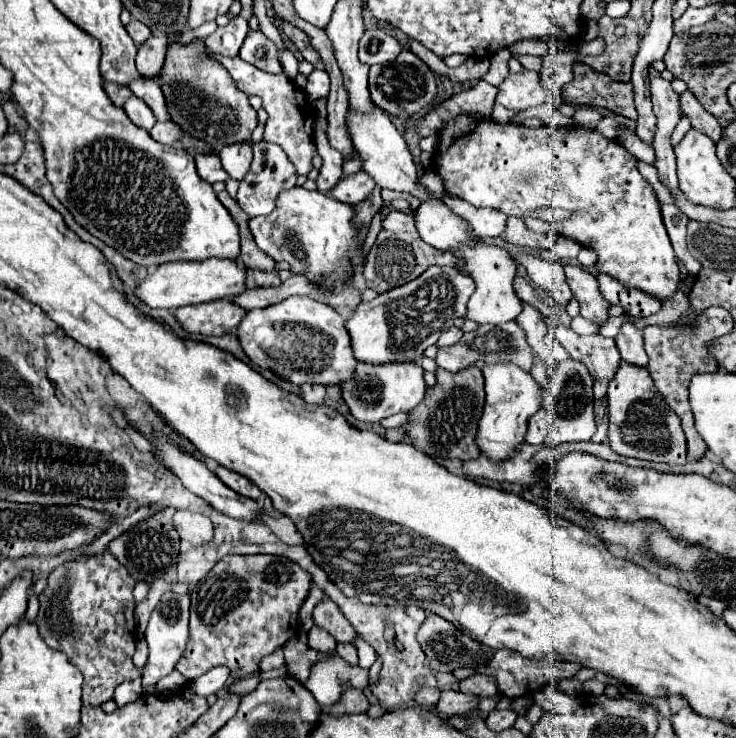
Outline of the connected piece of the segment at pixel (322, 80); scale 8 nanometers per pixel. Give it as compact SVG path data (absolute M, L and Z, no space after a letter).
M314 69L308 75L308 85L304 89L308 101L316 101L316 99L328 95L328 91L330 91L330 77L328 77L328 73L322 71L322 69Z

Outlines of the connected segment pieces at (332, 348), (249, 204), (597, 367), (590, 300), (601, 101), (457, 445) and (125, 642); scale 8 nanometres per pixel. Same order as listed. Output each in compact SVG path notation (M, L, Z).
M288 297L276 305L252 309L238 325L236 335L256 365L272 369L294 385L340 385L342 381L350 381L356 373L358 361L342 315L312 297Z
M268 141L254 143L252 165L250 165L248 173L244 175L244 179L240 181L240 189L238 189L238 197L236 197L238 205L248 213L248 217L268 215L274 209L274 201L276 201L278 193L294 187L296 179L298 179L298 173L294 169L294 165L290 163L288 155L276 143L268 143Z
M558 325L554 333L556 333L558 341L562 343L562 347L570 353L570 357L584 363L586 367L588 367L590 375L594 377L594 413L596 413L596 425L598 425L598 431L592 435L592 441L594 441L594 443L602 443L602 441L606 439L606 431L608 431L606 389L608 389L610 379L612 379L614 373L618 371L618 365L620 365L620 353L618 353L618 347L616 347L614 339L600 337L600 335L580 336L574 333L570 327L564 327L564 325Z
M564 265L564 273L572 297L580 303L580 315L594 323L606 323L610 303L600 295L594 273L580 265Z
M580 65L574 69L574 79L564 85L562 97L570 105L600 107L628 119L638 117L630 83L622 85L620 81L610 81L610 77L590 69L588 65Z
M466 367L464 371L450 373L444 369L436 371L438 383L436 387L430 387L426 391L424 401L418 405L418 409L410 411L410 423L404 425L408 437L416 445L416 449L422 449L426 453L432 453L438 463L442 459L476 459L482 451L476 445L478 435L478 423L484 411L484 375L478 367Z
M110 553L92 555L86 561L68 561L48 575L48 585L40 593L40 613L36 625L48 647L68 655L70 663L84 675L82 705L98 707L112 699L114 689L124 681L134 681L142 669L132 667L136 649L134 589L136 581L126 567Z

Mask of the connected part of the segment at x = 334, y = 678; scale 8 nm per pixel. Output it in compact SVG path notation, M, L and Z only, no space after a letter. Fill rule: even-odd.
M338 655L328 661L316 663L312 667L308 683L304 683L304 687L320 705L334 705L340 699L342 687L346 685L364 689L368 685L368 669L348 665Z

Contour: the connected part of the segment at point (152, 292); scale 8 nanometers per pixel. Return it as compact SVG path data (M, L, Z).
M206 259L206 261L178 261L160 265L154 273L150 273L136 289L136 295L148 307L164 307L176 309L184 305L198 305L216 299L232 299L246 289L246 273L248 269L240 265L236 259Z

